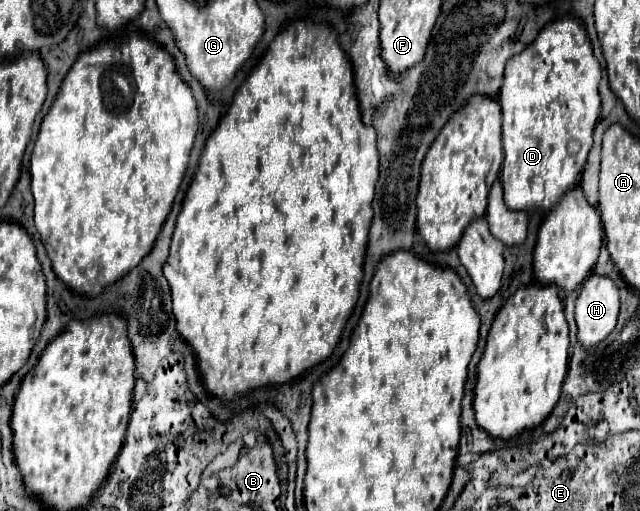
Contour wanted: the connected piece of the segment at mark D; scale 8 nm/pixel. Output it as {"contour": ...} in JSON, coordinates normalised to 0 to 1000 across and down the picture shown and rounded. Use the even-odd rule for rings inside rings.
{"contour":[[[886,31],[880,39],[861,43],[842,63],[842,70],[808,110],[792,121],[786,168],[780,176],[780,207],[786,223],[783,262],[786,262],[786,333],[783,356],[789,372],[789,399],[798,411],[852,407],[861,411],[873,387],[902,360],[902,344],[911,333],[920,290],[927,282],[927,250],[936,235],[939,192],[933,180],[939,157],[936,121],[927,110],[927,86],[905,35]],[[892,278],[905,282],[902,301],[892,301]]]}

